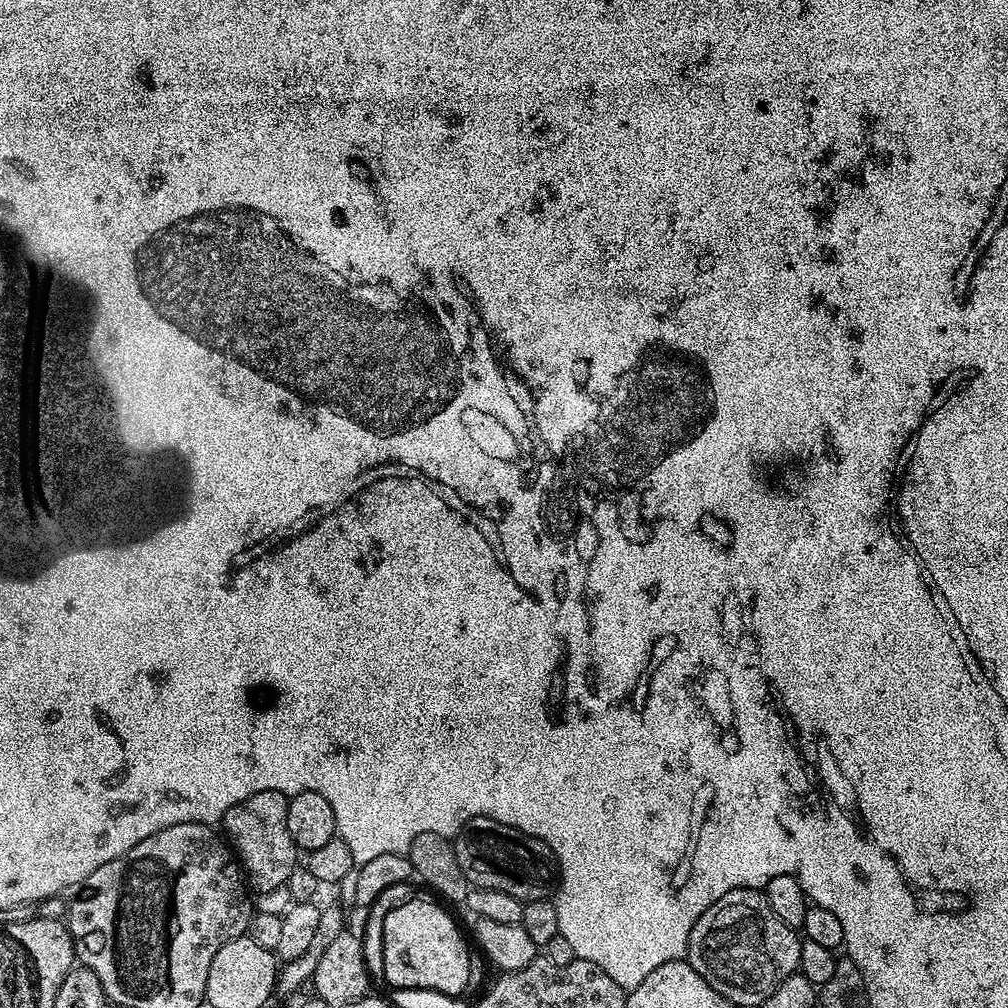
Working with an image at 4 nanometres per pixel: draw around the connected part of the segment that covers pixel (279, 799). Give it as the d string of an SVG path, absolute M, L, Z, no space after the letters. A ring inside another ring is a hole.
M259 792L230 806L222 821L222 828L228 831L227 839L246 873L247 883L260 892L283 889L292 871L298 867L298 849L294 838L290 838L289 828L286 827L288 802L289 797L283 796L281 792Z

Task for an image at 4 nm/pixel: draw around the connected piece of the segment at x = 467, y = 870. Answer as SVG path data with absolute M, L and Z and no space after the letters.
M485 816L474 818L456 833L454 847L458 866L462 866L462 874L473 888L502 890L502 894L510 894L514 898L523 900L525 904L529 904L549 899L558 887L560 865L556 863L556 856L550 850L548 843L534 838L522 830L506 826L502 822L494 822Z

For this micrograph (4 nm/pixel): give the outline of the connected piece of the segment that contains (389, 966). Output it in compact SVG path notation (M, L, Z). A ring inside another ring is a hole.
M415 898L386 915L385 980L389 989L425 988L457 997L468 992L470 950L458 925L444 908Z

